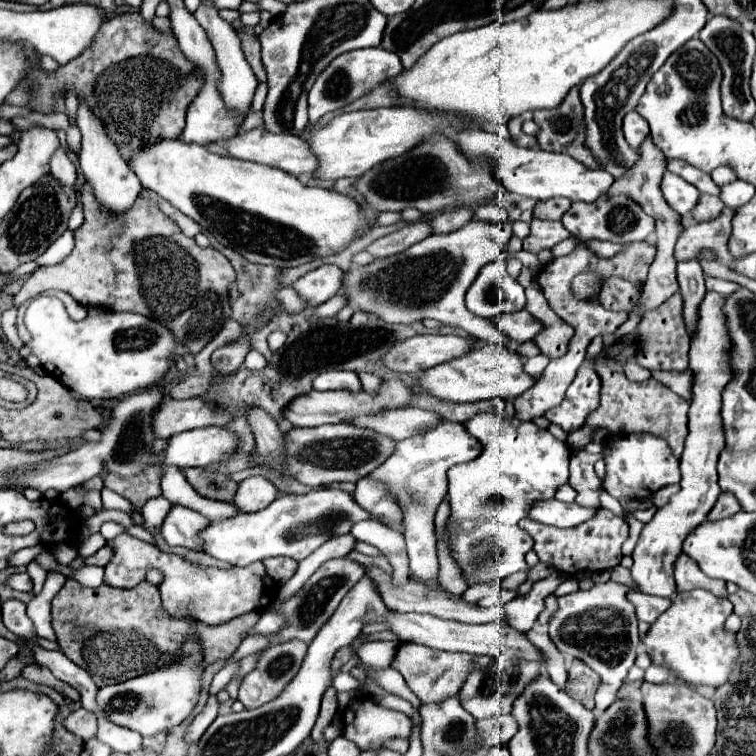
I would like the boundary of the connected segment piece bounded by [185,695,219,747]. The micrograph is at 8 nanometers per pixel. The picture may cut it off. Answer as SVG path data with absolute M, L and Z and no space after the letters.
M211 695L209 701L207 701L207 705L205 705L205 709L191 721L191 725L185 731L185 743L187 743L187 747L195 745L199 741L199 737L205 733L205 729L213 723L213 719L217 717L217 703L219 703L217 697Z

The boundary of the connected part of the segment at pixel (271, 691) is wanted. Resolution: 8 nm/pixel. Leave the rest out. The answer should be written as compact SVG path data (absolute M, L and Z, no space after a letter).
M299 639L273 643L267 649L263 649L263 655L259 657L259 663L255 665L255 669L249 675L245 675L245 679L239 687L239 701L247 709L253 709L253 707L261 707L261 705L269 703L269 699L275 699L285 689L289 679L293 679L297 675L297 671L303 663L305 651L307 651L307 645L305 645L305 641L299 641Z

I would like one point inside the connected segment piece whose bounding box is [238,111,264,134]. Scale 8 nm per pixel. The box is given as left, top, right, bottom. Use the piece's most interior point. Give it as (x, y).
(253, 120)

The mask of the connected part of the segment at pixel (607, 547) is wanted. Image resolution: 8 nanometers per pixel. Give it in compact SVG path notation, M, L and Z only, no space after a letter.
M601 509L593 519L589 519L589 523L581 523L567 529L541 525L528 517L521 519L518 525L533 537L539 561L549 567L555 567L561 573L613 569L621 563L621 545L629 537L629 525L625 523L625 519L613 515L607 509Z

